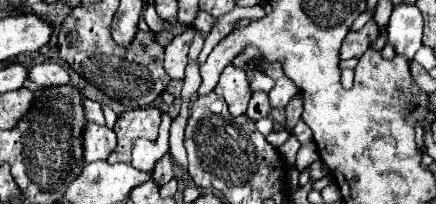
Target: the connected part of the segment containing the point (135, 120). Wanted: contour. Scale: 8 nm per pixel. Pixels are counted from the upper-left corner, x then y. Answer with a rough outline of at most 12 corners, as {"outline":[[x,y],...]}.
{"outline":[[156,107],[122,113],[114,125],[118,145],[108,163],[131,164],[132,141],[156,141]]}

